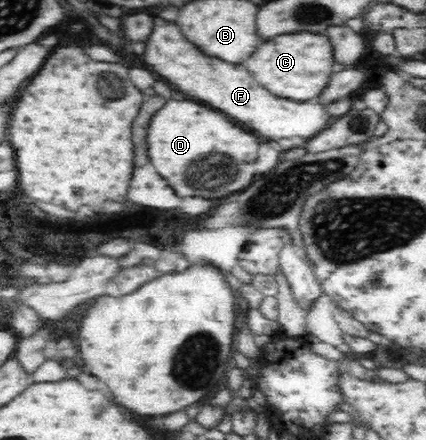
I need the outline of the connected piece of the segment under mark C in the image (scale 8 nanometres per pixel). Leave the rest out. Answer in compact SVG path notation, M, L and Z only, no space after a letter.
M301 32L283 38L271 38L263 46L259 46L259 50L243 61L242 65L265 90L269 90L276 97L307 102L317 99L321 90L327 86L333 72L321 70L333 66L333 50L327 36Z

